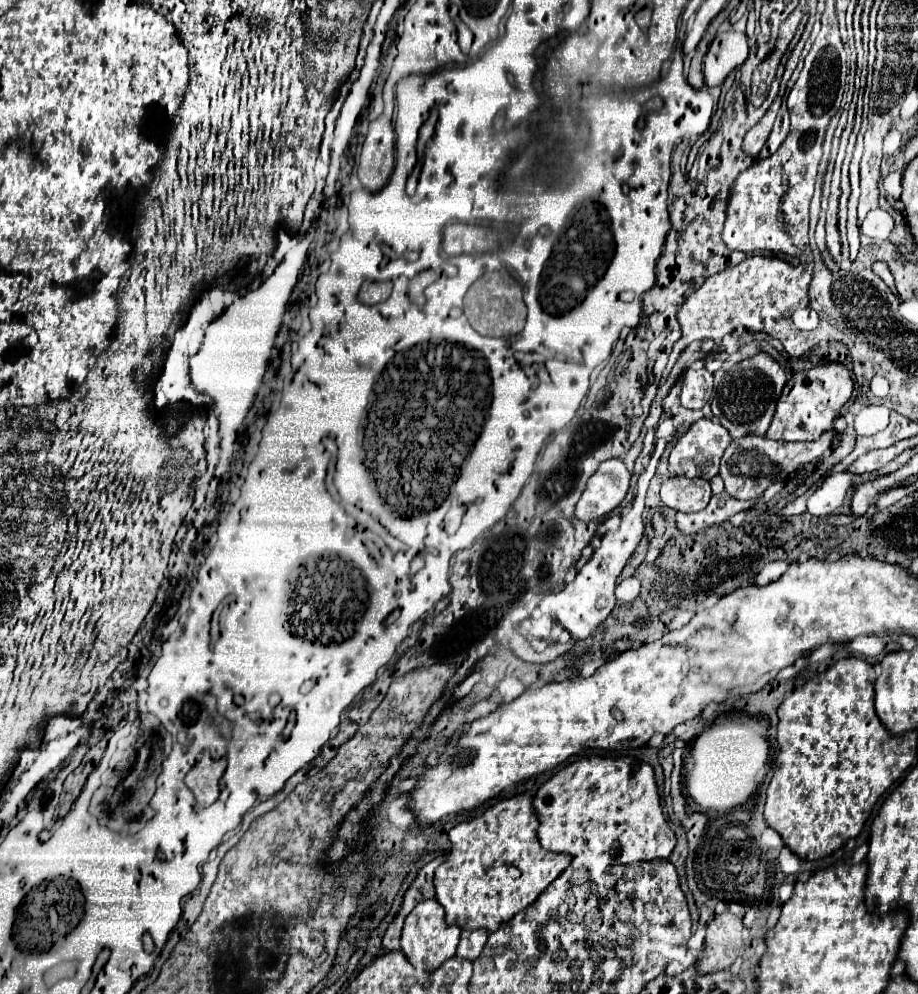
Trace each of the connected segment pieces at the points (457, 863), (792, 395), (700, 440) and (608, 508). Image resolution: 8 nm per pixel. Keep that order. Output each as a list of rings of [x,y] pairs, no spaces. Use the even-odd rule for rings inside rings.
[[[521,793],[511,799],[503,799],[481,817],[473,817],[449,829],[451,853],[443,865],[435,871],[435,899],[445,907],[447,923],[457,923],[461,929],[487,929],[495,931],[501,923],[509,921],[515,913],[531,905],[539,893],[557,879],[565,867],[571,863],[571,857],[541,847],[537,839],[537,813],[533,809],[533,795]]]
[[[829,361],[793,373],[781,391],[777,411],[765,437],[775,441],[817,441],[823,433],[835,429],[835,419],[839,417],[841,407],[851,399],[853,391],[855,383],[851,373],[839,361]]]
[[[699,419],[697,423],[691,425],[691,429],[683,437],[679,437],[675,447],[671,449],[669,469],[677,477],[689,477],[689,479],[703,477],[711,481],[715,475],[719,475],[719,461],[723,457],[723,451],[729,447],[729,443],[731,443],[731,435],[721,423],[715,423],[713,419]]]
[[[607,459],[589,477],[587,487],[575,507],[575,517],[583,523],[611,513],[627,495],[629,471],[621,459]]]

